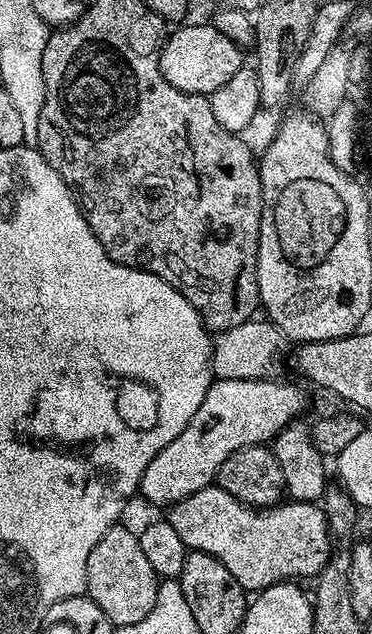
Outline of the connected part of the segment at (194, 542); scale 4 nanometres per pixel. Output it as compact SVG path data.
M218 485L197 489L197 493L172 503L165 518L190 550L217 557L248 593L258 593L274 583L318 576L333 546L318 502L283 501L274 507L249 507Z

